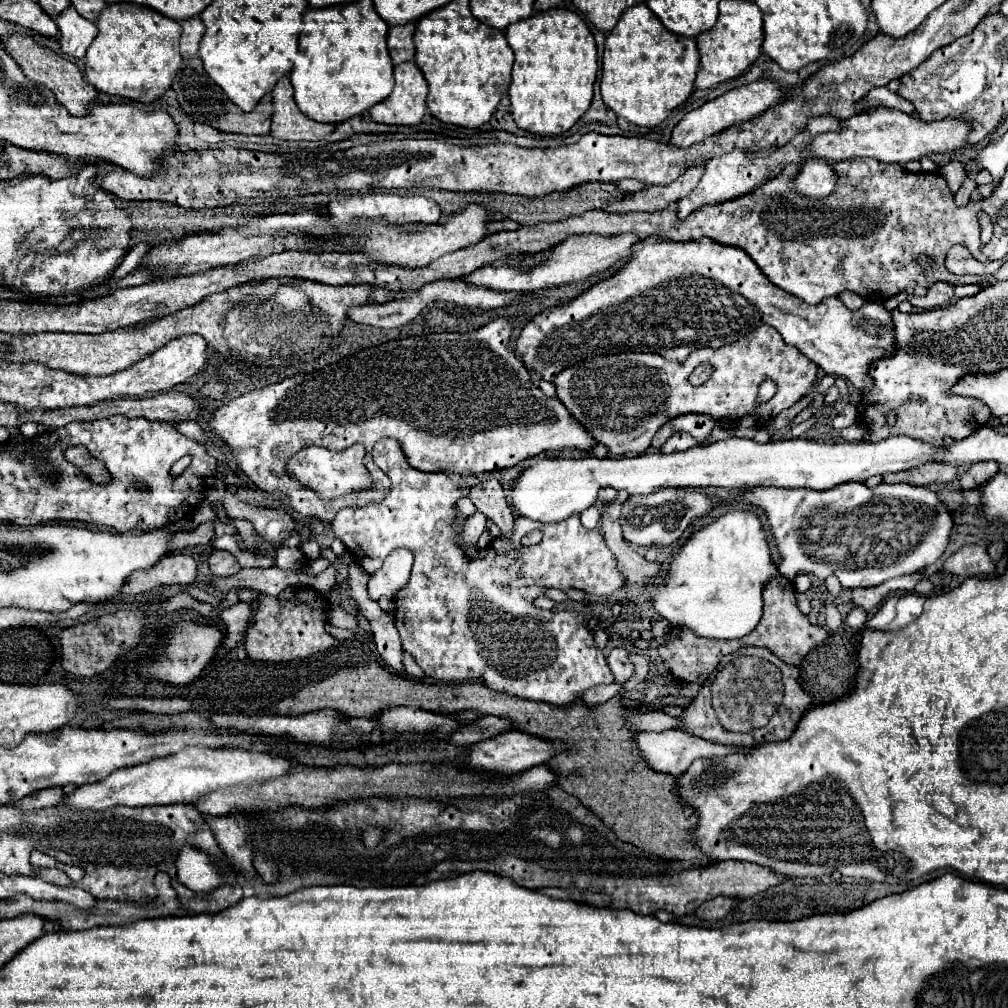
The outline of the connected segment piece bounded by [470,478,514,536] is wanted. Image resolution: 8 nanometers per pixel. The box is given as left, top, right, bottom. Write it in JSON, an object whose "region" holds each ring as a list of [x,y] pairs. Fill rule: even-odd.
{"region":[[[490,478],[490,480],[476,484],[470,490],[470,498],[482,514],[486,514],[494,524],[500,526],[502,536],[508,536],[512,532],[514,514],[512,514],[510,506],[506,504],[506,494],[498,480]]]}

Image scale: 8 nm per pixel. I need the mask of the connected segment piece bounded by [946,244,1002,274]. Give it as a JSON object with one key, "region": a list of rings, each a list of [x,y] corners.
{"region":[[[956,244],[948,250],[948,256],[946,256],[946,268],[954,274],[992,274],[996,272],[1002,265],[1002,260],[996,260],[991,262],[978,262],[970,256],[970,252],[966,250],[966,246],[962,244]]]}

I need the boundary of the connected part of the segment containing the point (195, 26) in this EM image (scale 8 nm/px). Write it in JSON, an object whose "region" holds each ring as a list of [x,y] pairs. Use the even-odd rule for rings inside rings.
{"region":[[[200,16],[182,20],[182,36],[180,36],[180,54],[182,58],[194,58],[198,54],[198,44],[206,32]]]}

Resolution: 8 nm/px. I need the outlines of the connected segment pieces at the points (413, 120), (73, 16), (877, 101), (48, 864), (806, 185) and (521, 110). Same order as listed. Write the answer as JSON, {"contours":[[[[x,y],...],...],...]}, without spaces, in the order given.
{"contours":[[[[404,62],[394,68],[396,86],[392,94],[370,108],[370,116],[380,124],[418,126],[426,112],[428,84],[414,62]]],[[[72,6],[66,8],[58,16],[56,24],[60,28],[60,48],[62,48],[62,52],[70,54],[74,58],[84,58],[88,46],[92,44],[92,40],[98,34],[96,24],[82,18]]],[[[874,88],[872,92],[868,92],[868,96],[864,98],[864,104],[860,104],[862,110],[868,108],[878,108],[878,106],[890,106],[896,110],[902,110],[906,114],[914,114],[914,104],[902,96],[898,96],[896,92],[890,92],[888,88]]],[[[32,852],[30,864],[32,864],[34,872],[36,870],[42,870],[42,868],[54,868],[54,866],[58,866],[58,864],[52,860],[52,856],[44,856],[42,852]]],[[[810,158],[802,164],[802,170],[794,182],[796,190],[804,196],[824,198],[836,188],[836,172],[822,158]]],[[[554,8],[552,12],[536,12],[528,20],[510,24],[506,30],[506,38],[516,56],[512,68],[512,84],[508,92],[514,122],[522,130],[532,134],[562,134],[570,130],[578,122],[578,118],[590,108],[594,96],[594,82],[598,74],[596,42],[586,22],[576,12]]]]}

